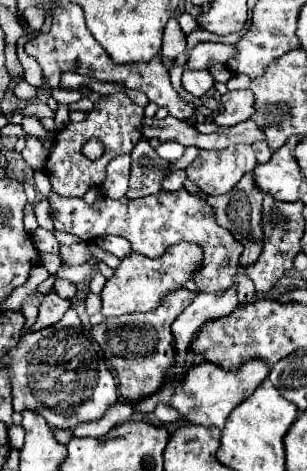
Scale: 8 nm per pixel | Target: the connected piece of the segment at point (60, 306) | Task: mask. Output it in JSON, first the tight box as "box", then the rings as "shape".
{"box":[30,292,72,330],"shape":[[[56,292],[46,294],[46,296],[42,298],[40,306],[38,306],[38,318],[36,318],[36,322],[32,324],[30,330],[42,330],[42,328],[46,328],[46,326],[56,324],[70,306],[72,306],[72,302],[60,298]]]}

